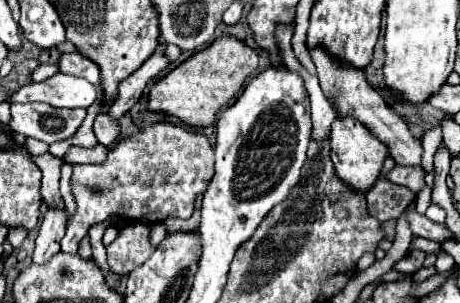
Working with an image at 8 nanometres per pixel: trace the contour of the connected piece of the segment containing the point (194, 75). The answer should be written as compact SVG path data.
M221 34L205 50L195 52L151 86L149 110L173 114L191 126L209 126L215 122L217 114L239 94L247 76L257 68L257 60L257 50L249 48L235 36Z

